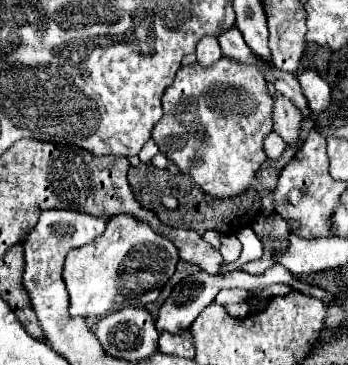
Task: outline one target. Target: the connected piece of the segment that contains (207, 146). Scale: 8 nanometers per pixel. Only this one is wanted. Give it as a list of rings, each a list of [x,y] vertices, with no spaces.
[[[221,58],[219,62],[215,62],[215,64],[209,66],[209,68],[205,68],[205,66],[201,66],[201,64],[191,64],[191,66],[183,66],[183,68],[177,72],[173,84],[165,88],[161,100],[163,100],[163,118],[161,118],[161,120],[157,122],[157,126],[153,128],[153,140],[155,140],[155,144],[159,146],[159,150],[161,150],[181,172],[189,174],[189,176],[195,180],[195,184],[201,186],[201,190],[203,190],[205,194],[209,194],[209,196],[213,196],[213,198],[235,198],[235,196],[243,194],[243,192],[251,186],[251,182],[253,182],[255,172],[259,170],[259,166],[267,160],[267,154],[265,154],[265,148],[263,148],[263,140],[265,140],[265,136],[273,130],[273,98],[271,98],[271,94],[269,94],[269,90],[267,90],[267,82],[263,80],[263,76],[259,76],[259,72],[255,72],[255,68],[249,68],[249,64],[237,64],[235,60],[231,62],[231,60],[227,60],[227,58]]]

